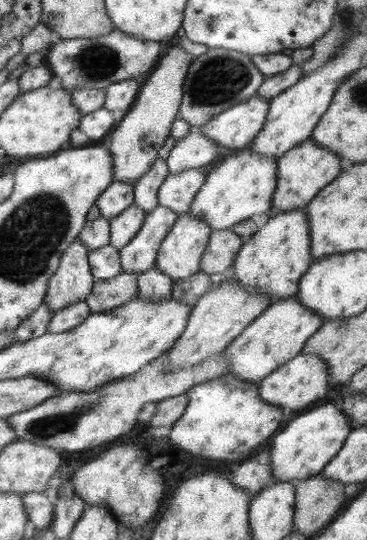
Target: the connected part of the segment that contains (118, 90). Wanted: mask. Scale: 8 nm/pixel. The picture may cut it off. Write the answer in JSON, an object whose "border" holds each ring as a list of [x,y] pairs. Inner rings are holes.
{"border":[[[126,79],[114,82],[105,88],[107,93],[103,107],[112,112],[116,124],[121,123],[124,115],[136,102],[141,83],[142,79]]]}

